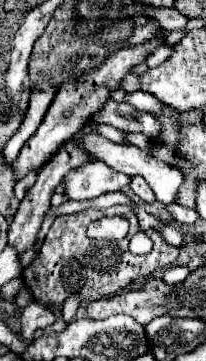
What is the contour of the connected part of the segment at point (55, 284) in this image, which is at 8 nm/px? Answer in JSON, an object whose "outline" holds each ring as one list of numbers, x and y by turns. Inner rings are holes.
{"outline":[[115,206,113,208,115,214,121,214,129,220,131,228,129,234,125,236,125,240,117,240,117,242,109,242,109,240,93,240,89,238,83,228,87,228,87,224,93,220,93,208,83,210,79,214,69,214,69,216,57,216,53,226,49,228,43,246,37,254,37,258,23,270,23,280,25,286,31,290,33,298,37,302,41,302,47,308,53,306,63,306,65,298,69,298,71,294,81,294,83,300,97,300,97,298,109,298,113,296,113,292,117,292,119,288,131,284,137,278,143,278,147,274,151,274,155,268,167,268,171,266,171,262,177,258,179,248,169,246,153,228,147,228,145,234,153,240,153,250,149,254,137,256,129,252,129,240,135,232,139,232,139,222,137,216,133,214,133,210,129,206]]}

